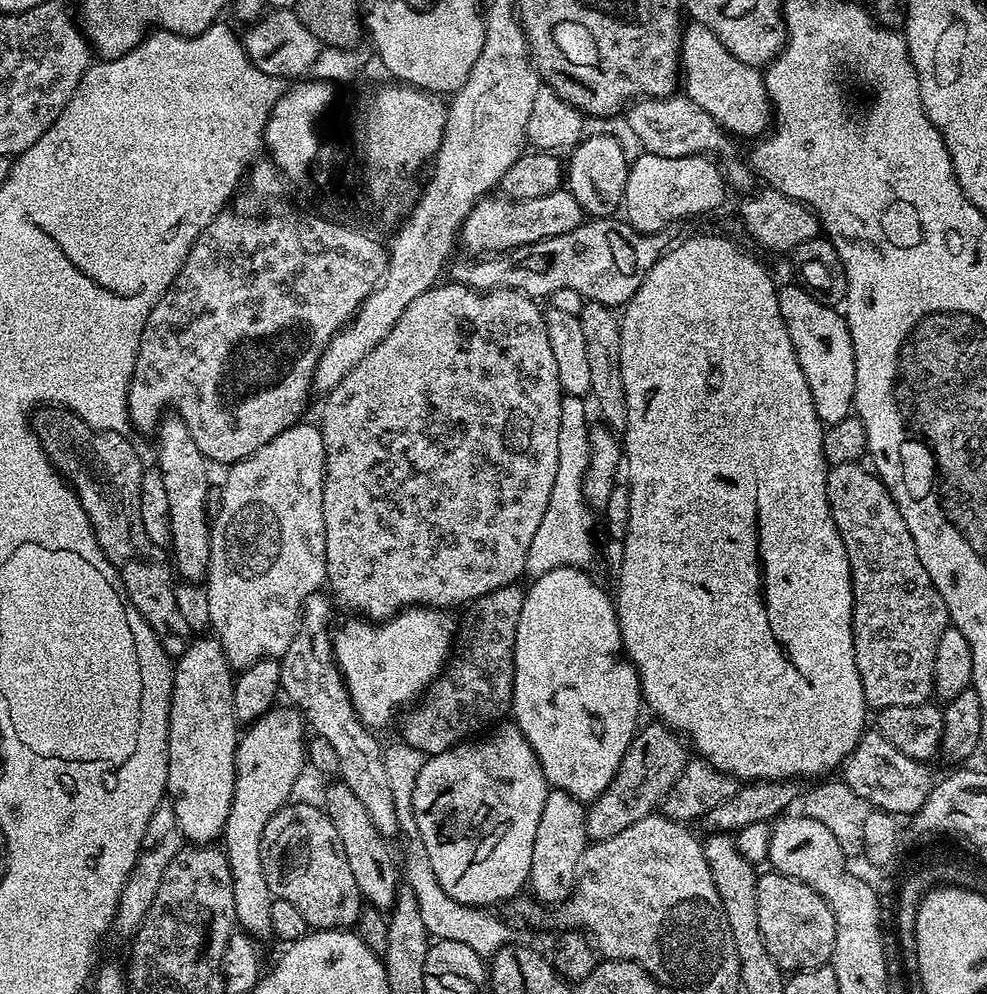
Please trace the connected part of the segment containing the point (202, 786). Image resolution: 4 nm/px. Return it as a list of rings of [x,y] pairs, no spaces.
[[[196,638],[189,643],[187,650],[179,656],[179,658],[175,661],[174,664],[174,675],[172,678],[172,705],[170,706],[170,718],[168,719],[168,787],[166,789],[167,799],[170,801],[172,805],[172,809],[174,810],[174,814],[178,818],[178,826],[182,830],[182,834],[184,835],[184,840],[191,842],[196,846],[208,846],[213,842],[219,841],[221,839],[224,827],[226,826],[226,818],[230,814],[230,802],[234,798],[234,782],[236,781],[236,742],[238,739],[238,721],[236,719],[236,715],[234,714],[234,706],[232,705],[232,686],[234,683],[234,669],[232,669],[228,664],[228,659],[226,658],[226,654],[220,648],[220,641],[215,638],[209,638],[209,640],[200,640],[204,638]]]

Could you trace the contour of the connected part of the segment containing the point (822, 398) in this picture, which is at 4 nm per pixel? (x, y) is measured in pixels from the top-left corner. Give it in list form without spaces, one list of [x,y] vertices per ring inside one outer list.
[[[781,283],[778,288],[778,310],[782,314],[782,322],[786,322],[786,330],[790,334],[790,342],[794,346],[794,354],[798,358],[798,366],[802,366],[802,374],[806,374],[806,382],[810,386],[810,398],[814,398],[814,410],[818,410],[821,424],[827,426],[834,422],[842,422],[842,418],[853,415],[854,405],[854,342],[850,338],[848,321],[840,316],[831,304],[823,304],[815,295],[809,294],[799,283]]]

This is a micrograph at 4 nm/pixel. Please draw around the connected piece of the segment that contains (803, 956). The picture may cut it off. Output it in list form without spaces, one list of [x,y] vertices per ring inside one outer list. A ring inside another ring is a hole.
[[[775,870],[761,875],[756,882],[758,926],[770,958],[785,973],[802,968],[823,968],[831,961],[836,923],[830,906],[810,886]]]

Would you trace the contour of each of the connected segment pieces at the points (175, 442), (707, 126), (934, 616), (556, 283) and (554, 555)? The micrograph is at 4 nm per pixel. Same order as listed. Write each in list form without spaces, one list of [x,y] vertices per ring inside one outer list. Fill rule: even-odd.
[[[165,415],[154,433],[154,439],[156,439],[154,464],[160,469],[162,482],[166,485],[166,495],[170,501],[172,531],[170,556],[174,561],[174,572],[181,581],[200,582],[207,577],[210,566],[212,530],[207,510],[210,462],[202,454],[202,450],[198,450],[198,442],[194,442],[194,434],[190,434],[188,424],[181,416]]]
[[[687,94],[640,98],[627,112],[628,128],[640,139],[641,149],[644,152],[652,152],[655,156],[682,158],[716,154],[712,152],[720,152],[728,144],[729,137],[725,129],[721,128],[717,120],[710,118],[710,114],[706,114],[706,110],[702,110],[698,102],[691,100]]]
[[[863,463],[834,464],[829,467],[828,481],[826,482],[826,494],[830,502],[830,510],[834,518],[834,526],[838,526],[838,534],[842,534],[842,542],[846,546],[846,554],[850,558],[850,574],[852,575],[852,633],[854,634],[854,662],[858,662],[858,678],[862,678],[862,690],[869,709],[879,710],[890,706],[918,706],[929,703],[933,699],[934,689],[932,675],[934,674],[934,658],[938,654],[938,638],[950,626],[946,602],[942,602],[942,594],[930,582],[930,574],[926,574],[926,566],[922,566],[922,558],[918,558],[918,550],[914,546],[914,538],[910,530],[906,530],[906,522],[894,502],[894,498],[888,493],[886,485],[880,481],[871,467]]]
[[[588,218],[574,230],[566,234],[558,234],[554,238],[539,240],[533,244],[524,244],[520,248],[512,248],[509,252],[489,255],[480,258],[475,264],[472,260],[460,260],[453,263],[451,279],[458,284],[465,284],[467,288],[487,290],[490,288],[517,288],[519,292],[525,292],[533,298],[550,298],[554,290],[578,290],[585,301],[594,300],[599,304],[605,304],[607,308],[619,309],[628,303],[628,300],[638,290],[638,286],[644,281],[644,273],[654,266],[654,262],[665,251],[663,235],[645,232],[632,227],[627,219],[612,220],[616,218]]]
[[[564,396],[562,399],[562,418],[558,426],[558,474],[554,474],[554,490],[550,490],[550,502],[546,506],[546,514],[542,514],[542,523],[534,533],[530,542],[530,554],[526,554],[525,573],[535,578],[542,574],[550,574],[550,570],[559,568],[587,569],[588,563],[596,556],[596,536],[592,533],[592,527],[597,527],[598,520],[594,517],[594,509],[588,505],[584,496],[584,475],[590,462],[590,442],[588,441],[588,430],[590,419],[588,412],[584,409],[585,401],[579,396]]]

